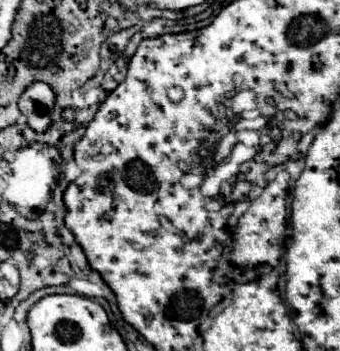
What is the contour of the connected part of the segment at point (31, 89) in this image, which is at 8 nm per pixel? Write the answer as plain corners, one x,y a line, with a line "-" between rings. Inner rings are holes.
37,81
23,91
19,99
19,109
27,117
27,125
33,131
41,133
49,127
51,123
49,113
53,109
53,101
55,101
55,95
47,83

